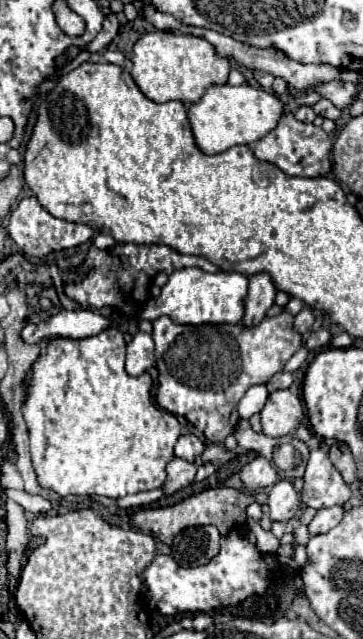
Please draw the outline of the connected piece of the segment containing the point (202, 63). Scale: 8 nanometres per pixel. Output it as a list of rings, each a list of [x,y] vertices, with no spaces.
[[[153,31],[139,37],[133,47],[131,63],[133,81],[137,83],[141,93],[155,103],[173,99],[181,103],[195,103],[203,97],[209,85],[225,85],[231,71],[231,61],[227,57],[221,57],[207,39],[175,31]]]

